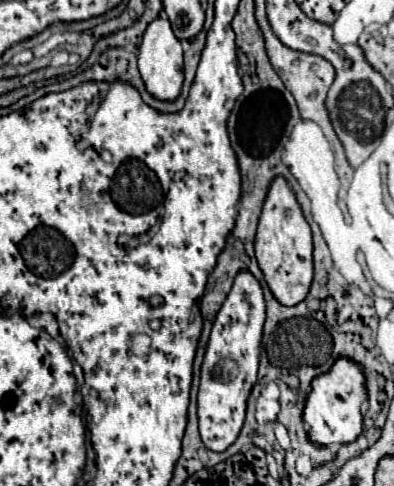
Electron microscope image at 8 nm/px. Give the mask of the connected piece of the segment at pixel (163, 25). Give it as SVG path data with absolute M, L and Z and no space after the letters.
M154 19L146 33L144 39L138 47L138 69L142 75L142 81L148 89L148 93L158 99L158 101L174 101L180 95L182 81L184 81L184 65L182 65L182 45L176 39L170 21L168 19Z

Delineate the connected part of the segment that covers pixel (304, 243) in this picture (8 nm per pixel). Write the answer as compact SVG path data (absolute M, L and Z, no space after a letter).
M280 175L274 177L274 181L270 183L270 189L268 189L268 195L266 195L266 201L262 207L260 223L258 223L254 249L256 249L258 265L264 273L264 279L268 283L270 291L274 293L274 297L282 305L300 303L308 295L308 289L312 283L312 273L314 273L312 231L302 215L302 209L296 201L294 191L290 189L288 181Z

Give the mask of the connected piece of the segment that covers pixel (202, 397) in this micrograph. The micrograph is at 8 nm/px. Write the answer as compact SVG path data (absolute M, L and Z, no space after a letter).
M240 271L226 297L224 307L218 311L216 325L212 325L206 359L202 365L202 379L197 396L198 427L201 440L210 451L226 451L238 437L246 399L256 383L260 339L264 325L264 295L262 287L250 271Z

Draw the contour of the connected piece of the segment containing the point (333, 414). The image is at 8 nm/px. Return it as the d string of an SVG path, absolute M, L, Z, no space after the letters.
M338 357L334 365L326 371L320 373L312 379L310 383L310 393L306 397L304 405L304 423L308 427L308 439L314 445L326 447L326 445L348 445L354 443L360 433L362 433L362 407L368 401L368 391L366 391L366 377L364 369L360 363L348 357Z

